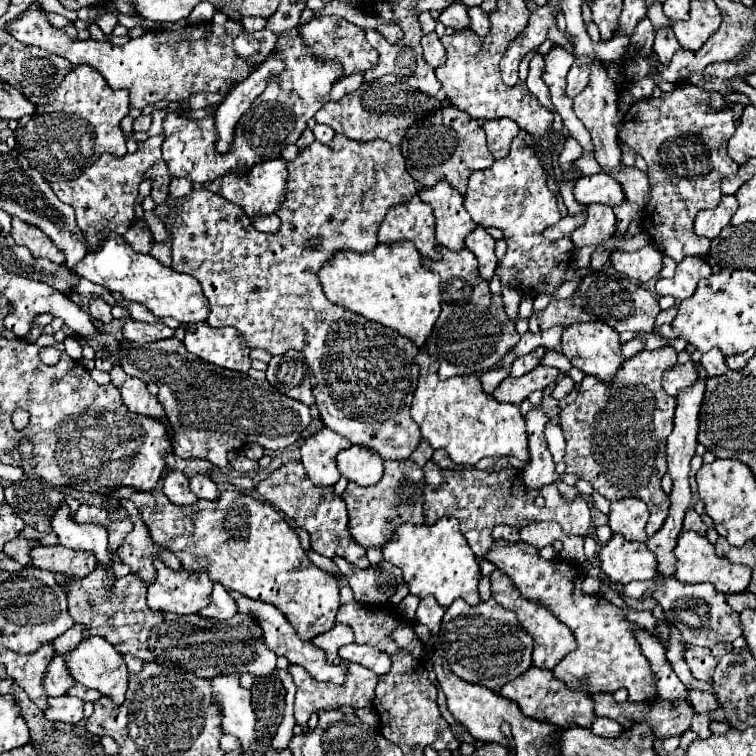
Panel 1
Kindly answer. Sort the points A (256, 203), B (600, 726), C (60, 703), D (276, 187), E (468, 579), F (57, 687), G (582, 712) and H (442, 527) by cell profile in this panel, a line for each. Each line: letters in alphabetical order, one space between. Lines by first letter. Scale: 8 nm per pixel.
A D
B
C
E H
F
G

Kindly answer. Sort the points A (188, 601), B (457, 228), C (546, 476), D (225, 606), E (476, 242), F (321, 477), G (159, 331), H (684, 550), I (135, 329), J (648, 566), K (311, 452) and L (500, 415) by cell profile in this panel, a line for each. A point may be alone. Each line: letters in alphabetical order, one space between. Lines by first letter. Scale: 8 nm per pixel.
A
B
C
D
E
F K
G I
H
J
L

